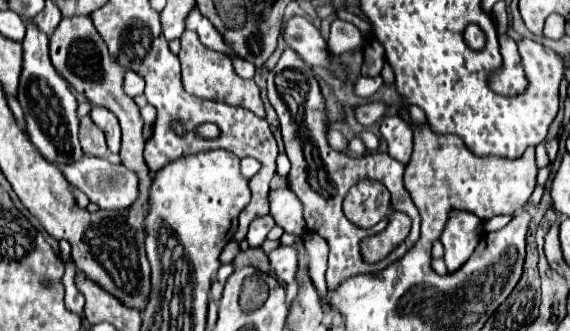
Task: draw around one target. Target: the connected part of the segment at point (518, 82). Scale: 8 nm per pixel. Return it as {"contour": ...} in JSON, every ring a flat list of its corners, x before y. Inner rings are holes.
{"contour":[[507,34,499,36,499,44,501,44,503,66,491,78,491,88,503,96,519,96,525,92,527,80,525,80,525,72,523,72,517,44]]}

